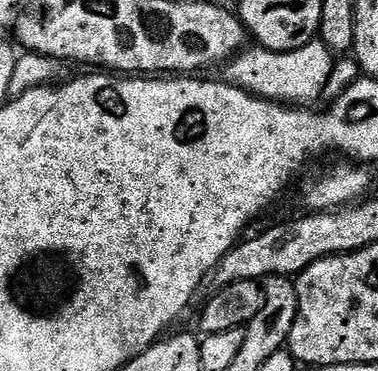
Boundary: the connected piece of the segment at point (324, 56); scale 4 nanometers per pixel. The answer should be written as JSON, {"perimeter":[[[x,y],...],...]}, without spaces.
{"perimeter":[[[319,39],[306,43],[306,47],[298,47],[298,51],[281,53],[248,47],[223,66],[223,76],[239,89],[258,97],[267,97],[269,101],[279,101],[293,107],[312,107],[332,81],[332,72],[336,69],[335,60],[337,58],[332,49]]]}

